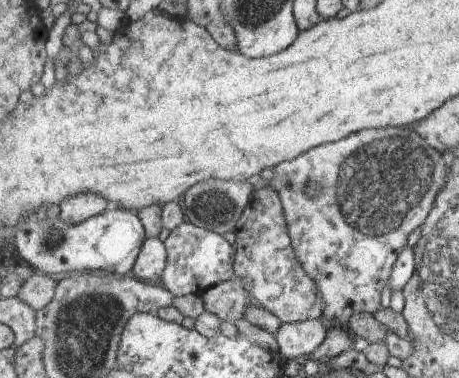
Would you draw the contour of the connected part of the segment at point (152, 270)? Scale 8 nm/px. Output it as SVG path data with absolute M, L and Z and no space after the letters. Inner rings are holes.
M147 238L132 273L146 282L158 283L168 264L168 248L158 238Z

